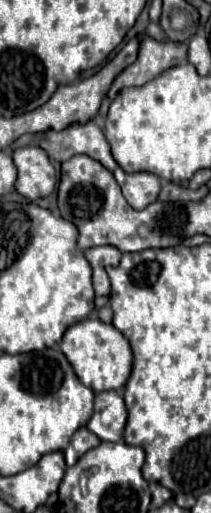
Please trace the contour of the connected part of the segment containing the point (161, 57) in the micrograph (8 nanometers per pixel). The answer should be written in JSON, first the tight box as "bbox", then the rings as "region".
{"bbox":[109,38,187,98],"region":[[[143,38],[139,44],[137,60],[127,66],[113,82],[109,90],[109,98],[115,98],[115,94],[123,86],[143,86],[145,82],[157,78],[163,70],[183,64],[187,60],[187,44],[185,42],[157,42],[155,38]]]}

